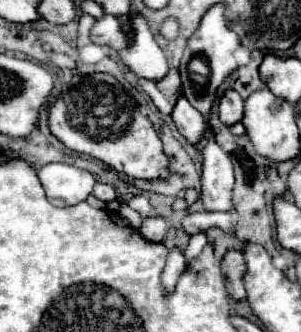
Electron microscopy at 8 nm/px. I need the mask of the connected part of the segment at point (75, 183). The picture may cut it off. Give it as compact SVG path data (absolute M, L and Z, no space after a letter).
M48 163L36 173L48 201L56 207L68 207L86 201L96 183L96 179L86 169L66 163Z

